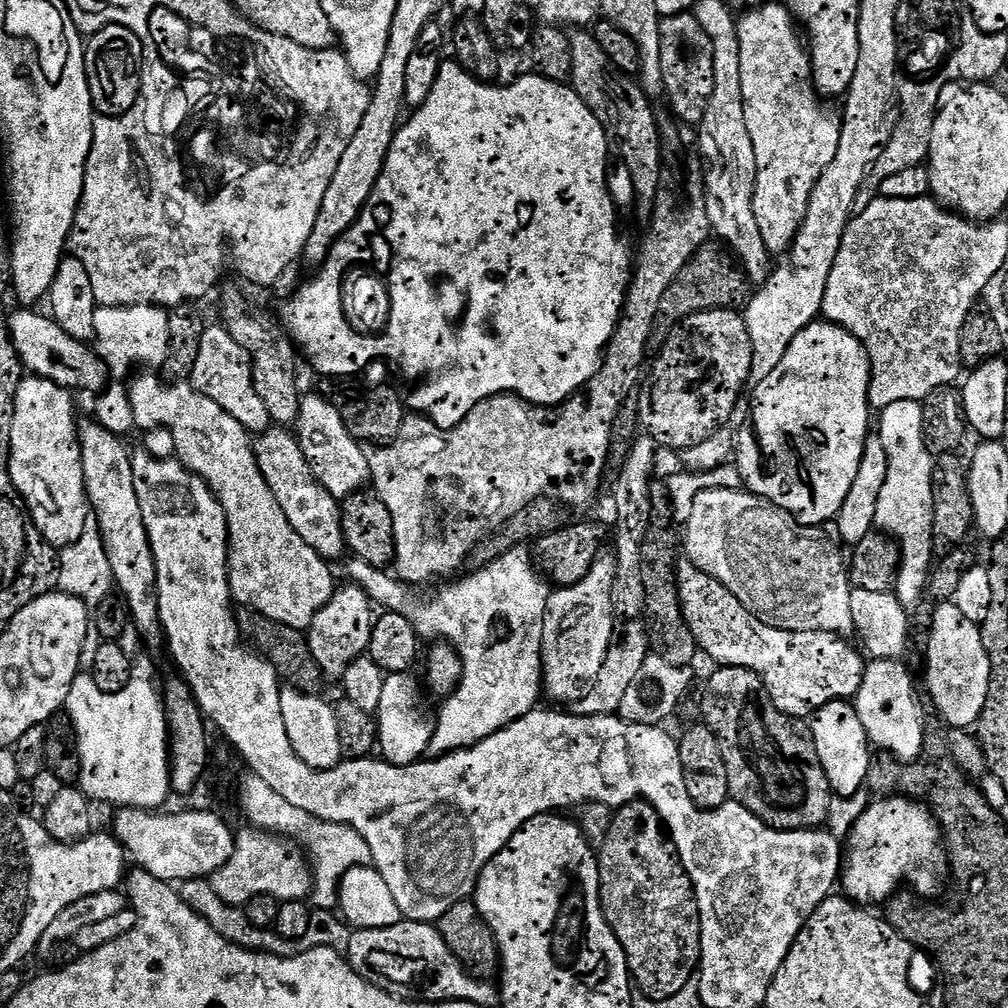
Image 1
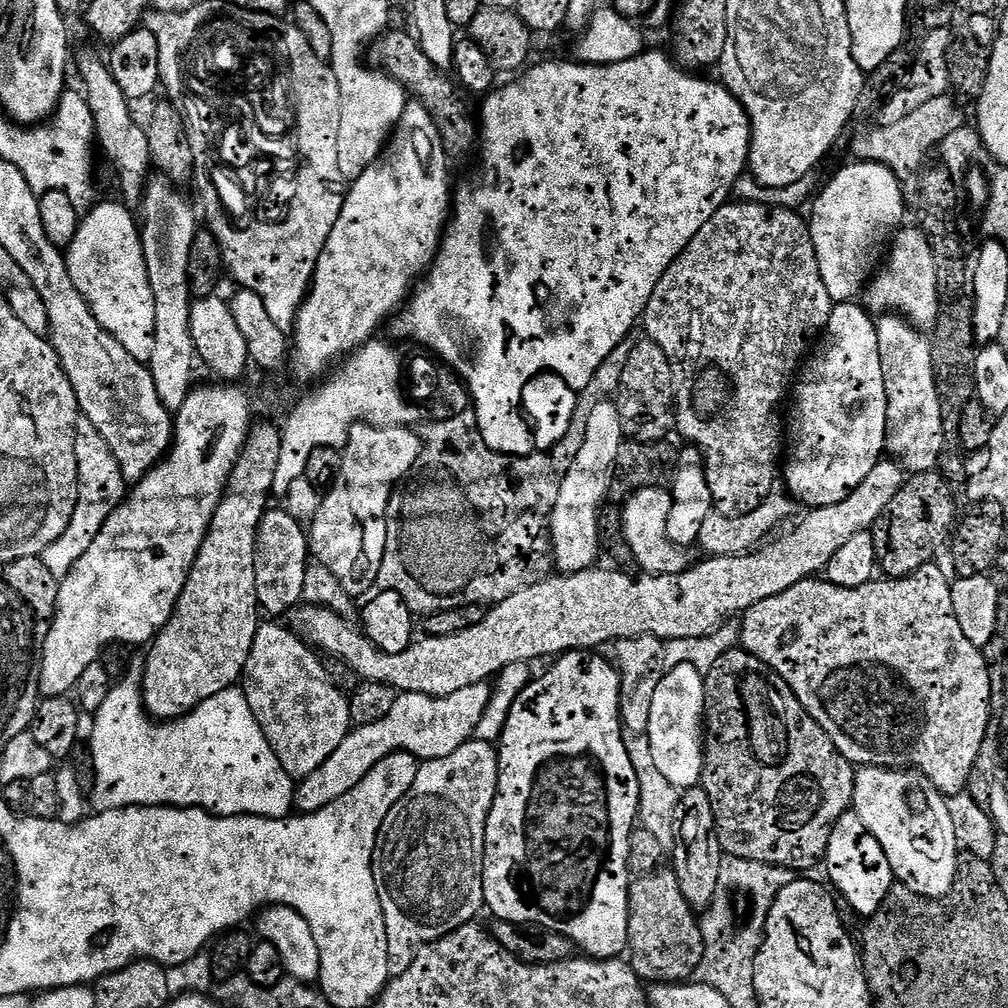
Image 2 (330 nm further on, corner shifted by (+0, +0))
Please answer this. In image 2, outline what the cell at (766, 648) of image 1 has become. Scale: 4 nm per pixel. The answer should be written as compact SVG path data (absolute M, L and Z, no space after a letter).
M933 562L923 564L922 567L910 573L908 576L899 578L874 578L869 584L863 584L857 588L847 588L846 586L838 586L832 584L826 578L813 578L811 580L803 580L798 582L798 586L790 586L790 590L786 590L782 594L778 594L774 598L766 598L762 602L758 602L754 606L750 606L747 612L743 613L740 623L740 639L745 652L749 652L751 656L756 656L762 662L766 662L766 666L770 666L782 679L790 686L790 690L794 690L794 694L802 702L804 707L811 716L818 722L818 726L822 726L822 730L826 730L826 734L830 734L830 738L834 742L834 746L838 746L838 750L846 759L854 766L871 766L874 768L898 768L901 770L919 770L928 779L927 783L933 788L937 788L939 792L943 792L945 797L956 796L963 793L968 786L968 779L972 773L974 762L978 758L978 754L982 750L982 742L988 733L988 719L992 716L992 670L986 659L985 653L978 647L974 646L974 642L970 642L970 638L966 638L966 634L962 634L962 626L958 626L958 618L954 614L954 598L952 597L952 586L950 576L947 576L942 569L939 568L939 563Z

